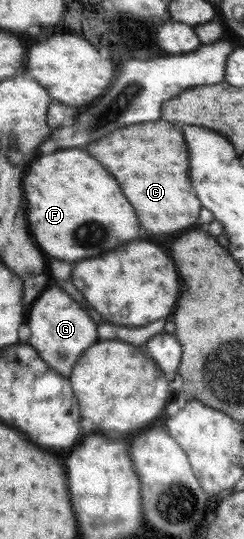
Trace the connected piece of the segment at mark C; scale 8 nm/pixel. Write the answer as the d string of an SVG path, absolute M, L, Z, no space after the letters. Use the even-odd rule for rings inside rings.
M162 119L124 126L90 142L86 150L116 178L122 194L136 210L140 226L150 234L176 232L196 222L200 202L188 180L188 152L178 126Z

